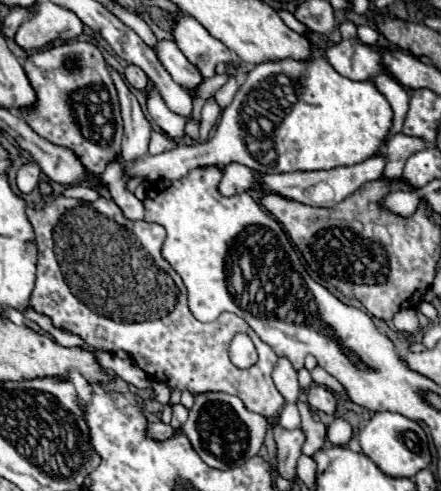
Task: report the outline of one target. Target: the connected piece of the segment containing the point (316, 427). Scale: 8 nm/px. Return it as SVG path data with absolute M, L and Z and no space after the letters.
M298 402L298 410L300 410L300 418L302 418L302 430L306 434L306 442L302 446L302 452L306 456L312 456L326 442L326 426L312 420L312 412L306 402Z

